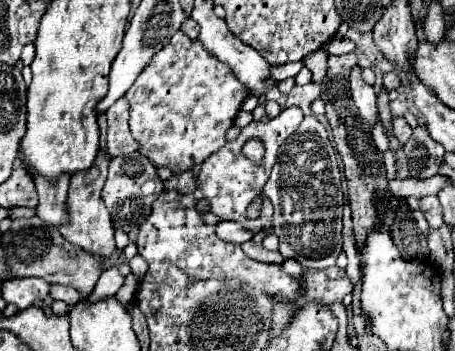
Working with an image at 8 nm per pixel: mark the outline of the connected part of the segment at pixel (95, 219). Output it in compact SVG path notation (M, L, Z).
M102 152L98 154L94 168L86 170L86 172L76 172L70 178L70 190L68 190L68 210L70 210L70 222L64 224L60 228L62 236L76 244L78 248L106 260L116 252L116 244L114 244L114 228L112 228L112 220L110 214L100 198L104 180L106 180L106 170L108 170L108 158L102 156Z

